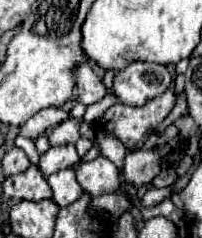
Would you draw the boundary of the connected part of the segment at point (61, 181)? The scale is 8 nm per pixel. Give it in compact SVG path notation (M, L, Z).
M63 169L59 173L53 173L47 179L47 183L51 185L53 201L59 207L67 207L83 195L83 189L81 189L81 185L77 183L77 177L75 177L75 169Z

